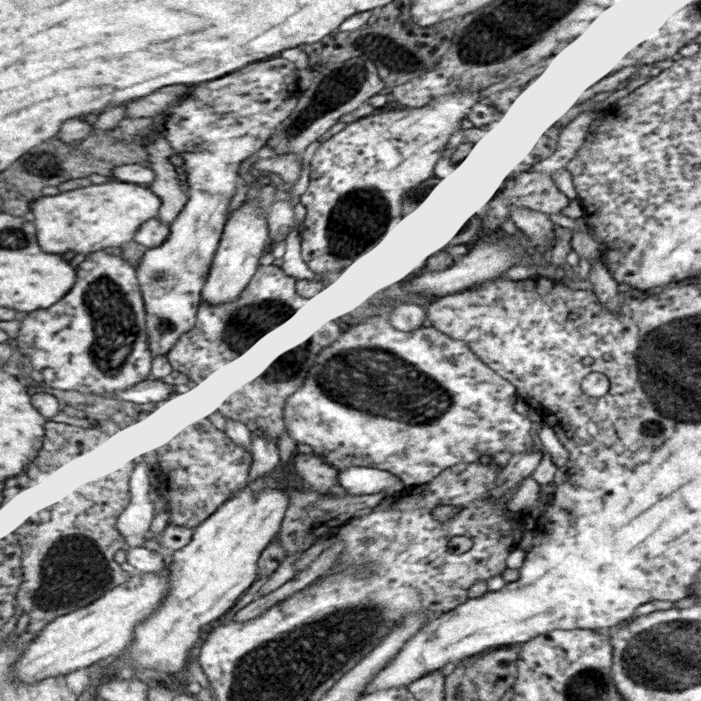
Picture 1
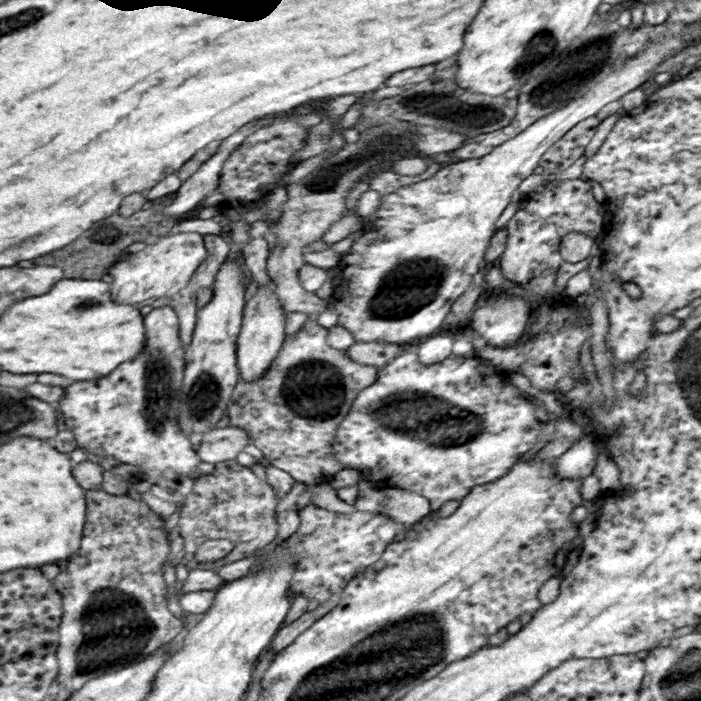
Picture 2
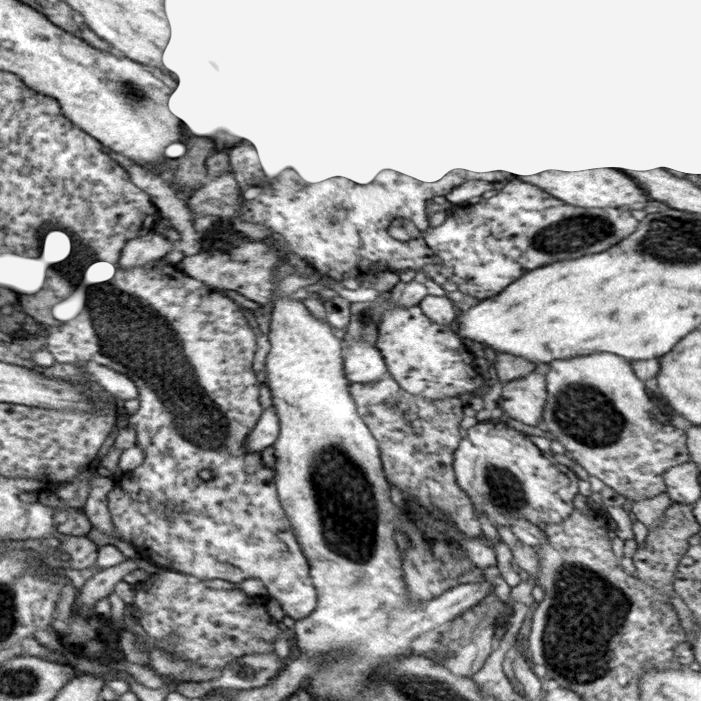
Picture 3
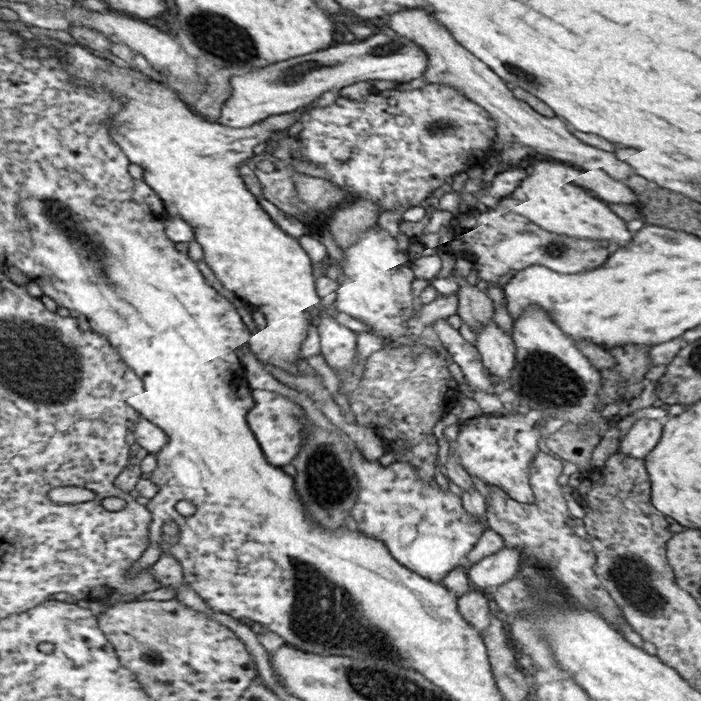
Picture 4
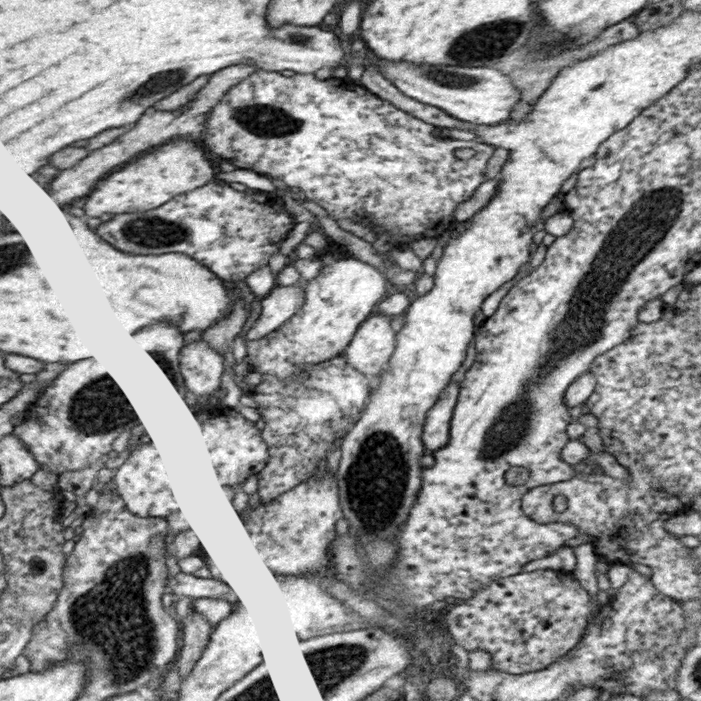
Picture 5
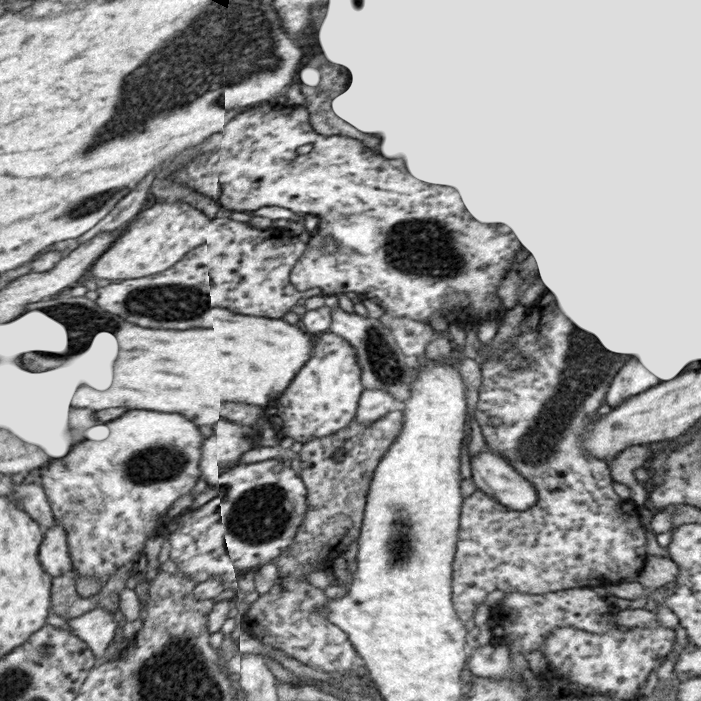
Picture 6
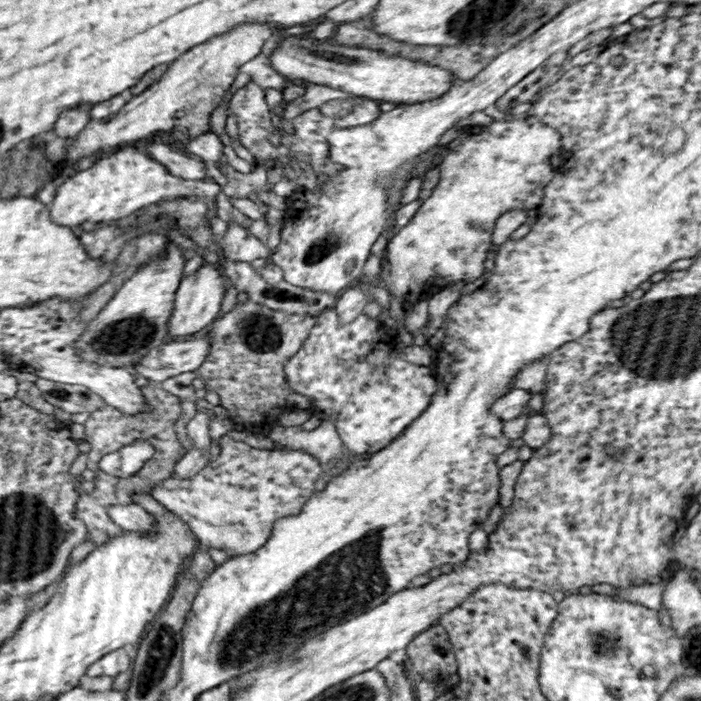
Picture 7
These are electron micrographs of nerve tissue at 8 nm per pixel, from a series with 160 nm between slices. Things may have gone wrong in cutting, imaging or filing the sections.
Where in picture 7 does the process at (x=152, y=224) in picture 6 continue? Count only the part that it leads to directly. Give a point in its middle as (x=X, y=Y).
(x=130, y=184)

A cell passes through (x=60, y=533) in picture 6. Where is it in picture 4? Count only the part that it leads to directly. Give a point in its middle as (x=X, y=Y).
(x=643, y=434)

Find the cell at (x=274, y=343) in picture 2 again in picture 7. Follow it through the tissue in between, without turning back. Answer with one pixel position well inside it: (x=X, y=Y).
(x=198, y=302)

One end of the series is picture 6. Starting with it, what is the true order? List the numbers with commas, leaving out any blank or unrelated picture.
6, 3, 5, 4, 7, 2, 1

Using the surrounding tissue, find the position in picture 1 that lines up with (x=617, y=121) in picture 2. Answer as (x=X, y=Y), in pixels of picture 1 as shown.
(x=596, y=112)

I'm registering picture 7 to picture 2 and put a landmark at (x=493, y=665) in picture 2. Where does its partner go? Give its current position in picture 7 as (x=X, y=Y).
(x=426, y=596)

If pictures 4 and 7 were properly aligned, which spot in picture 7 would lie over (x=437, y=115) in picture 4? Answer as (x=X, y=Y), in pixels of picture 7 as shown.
(x=235, y=104)

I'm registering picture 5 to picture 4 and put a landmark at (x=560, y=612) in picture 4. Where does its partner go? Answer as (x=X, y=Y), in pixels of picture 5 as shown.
(x=114, y=622)

